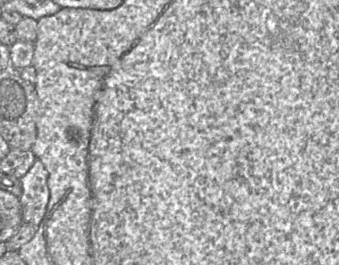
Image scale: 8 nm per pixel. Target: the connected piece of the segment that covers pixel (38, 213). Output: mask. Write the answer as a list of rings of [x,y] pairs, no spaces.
[[[38,159],[31,169],[20,178],[22,194],[19,200],[24,224],[39,226],[43,220],[50,197],[47,179],[48,171]]]

